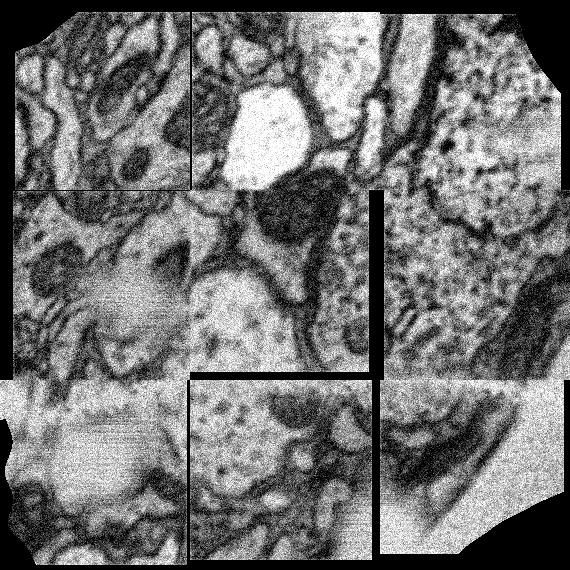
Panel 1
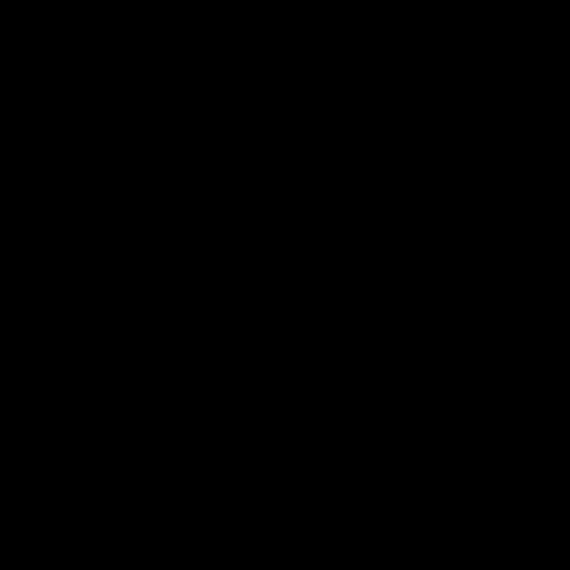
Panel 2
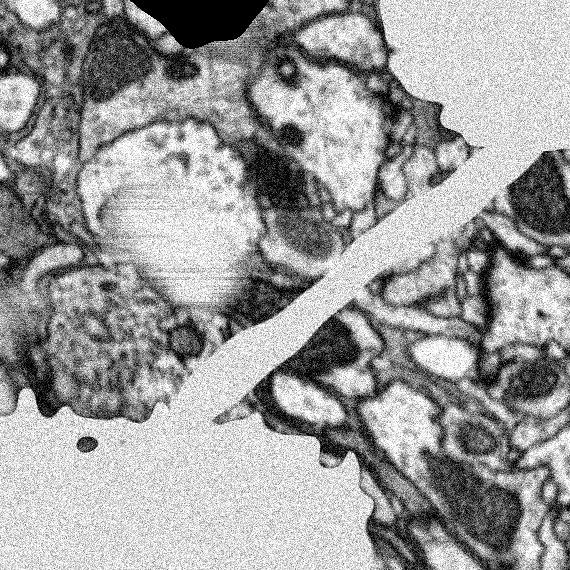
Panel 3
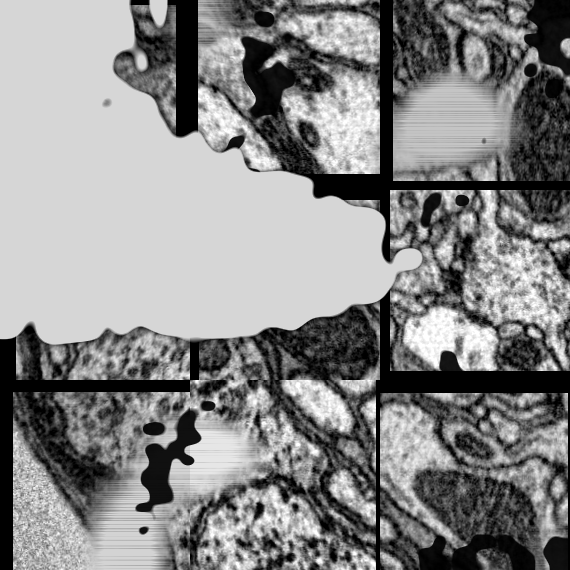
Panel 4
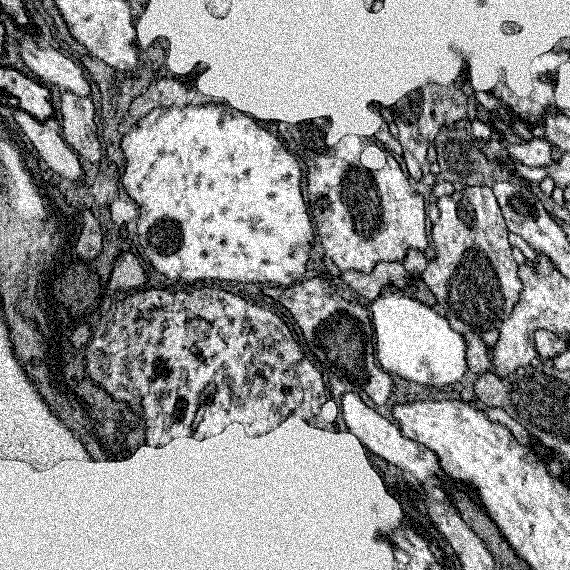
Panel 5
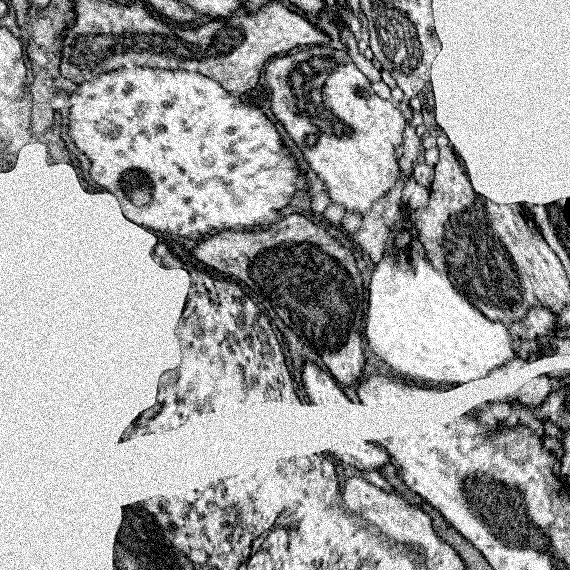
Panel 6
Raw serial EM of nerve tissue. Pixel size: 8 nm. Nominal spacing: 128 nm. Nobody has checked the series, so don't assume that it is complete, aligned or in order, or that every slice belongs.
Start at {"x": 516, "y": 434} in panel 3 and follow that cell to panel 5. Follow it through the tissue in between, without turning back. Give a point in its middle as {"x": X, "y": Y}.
{"x": 549, "y": 302}

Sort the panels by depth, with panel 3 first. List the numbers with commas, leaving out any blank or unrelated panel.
3, 4, 6, 1, 5

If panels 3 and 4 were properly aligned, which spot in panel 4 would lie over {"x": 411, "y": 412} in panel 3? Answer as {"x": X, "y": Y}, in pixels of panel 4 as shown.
{"x": 398, "y": 424}

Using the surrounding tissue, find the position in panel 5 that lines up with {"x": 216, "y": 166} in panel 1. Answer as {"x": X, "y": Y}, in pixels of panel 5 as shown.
{"x": 424, "y": 291}

